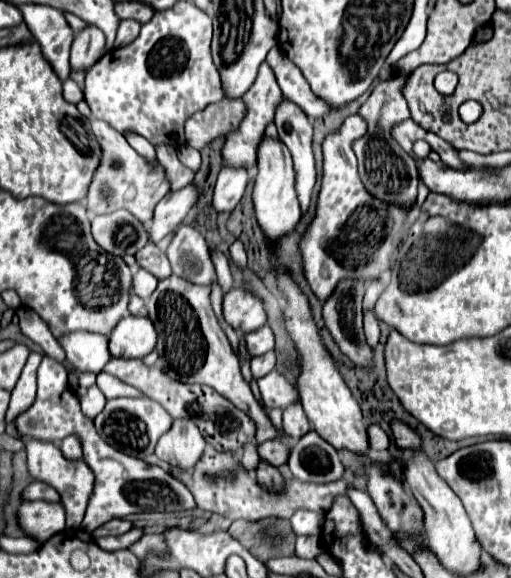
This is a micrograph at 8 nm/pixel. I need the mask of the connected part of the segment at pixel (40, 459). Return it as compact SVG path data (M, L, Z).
M31 438L31 440L27 440L27 468L35 480L41 480L41 482L53 486L61 494L61 502L67 512L67 528L77 528L83 520L89 498L93 494L93 478L91 478L93 470L89 470L85 460L69 460L61 454L57 444Z

